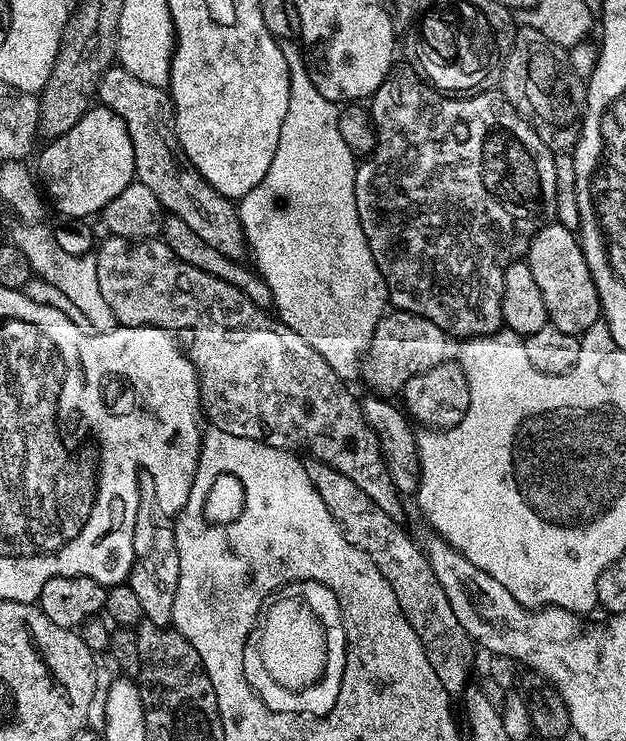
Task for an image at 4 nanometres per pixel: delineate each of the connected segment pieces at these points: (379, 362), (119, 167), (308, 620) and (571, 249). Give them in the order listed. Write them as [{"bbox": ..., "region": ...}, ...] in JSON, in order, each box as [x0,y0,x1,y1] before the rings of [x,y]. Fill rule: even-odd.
[{"bbox":[363,310,446,393],"region":[[[399,310],[389,311],[378,322],[378,326],[372,335],[370,346],[368,347],[366,355],[363,357],[363,379],[368,379],[369,382],[380,391],[377,393],[399,393],[406,386],[406,382],[410,382],[410,378],[414,378],[419,372],[425,372],[434,366],[445,363],[446,356],[444,356],[444,340],[446,341],[445,332],[438,326],[434,326],[434,322],[430,322],[426,318],[415,316],[409,312],[402,312]]]},{"bbox":[38,107,136,218],"region":[[[89,107],[88,111],[82,114],[82,118],[78,118],[78,122],[74,122],[74,126],[66,130],[66,134],[49,139],[45,144],[48,145],[44,149],[43,147],[39,149],[41,152],[38,180],[51,207],[53,204],[60,211],[61,217],[92,218],[95,212],[96,215],[103,213],[105,206],[114,198],[118,198],[118,194],[122,194],[122,190],[126,190],[126,186],[134,182],[136,167],[134,166],[134,148],[130,146],[130,134],[122,118],[118,118],[118,114],[114,114],[108,108]]]},{"bbox":[247,584,341,712],"region":[[[304,584],[304,588],[292,588],[292,592],[288,592],[288,596],[284,596],[284,604],[276,604],[276,608],[272,608],[272,612],[268,612],[268,620],[264,620],[262,634],[253,638],[248,647],[247,676],[252,676],[252,684],[256,684],[256,688],[260,688],[260,692],[264,692],[264,700],[268,700],[268,704],[272,704],[272,708],[281,708],[281,710],[308,708],[308,712],[324,712],[324,708],[328,708],[336,695],[337,676],[340,676],[341,666],[340,616],[336,616],[336,600],[332,600],[332,596],[328,596],[328,592],[324,592],[324,588],[317,588],[315,585]]]},{"bbox":[526,222,602,337],"region":[[[557,222],[548,224],[545,228],[539,228],[528,247],[526,263],[530,266],[530,274],[534,274],[534,282],[538,282],[538,290],[542,290],[542,302],[547,323],[553,324],[558,330],[574,337],[579,337],[586,330],[590,330],[590,326],[598,323],[602,316],[598,290],[594,286],[590,266],[586,266],[586,258],[582,254],[575,231]]]}]

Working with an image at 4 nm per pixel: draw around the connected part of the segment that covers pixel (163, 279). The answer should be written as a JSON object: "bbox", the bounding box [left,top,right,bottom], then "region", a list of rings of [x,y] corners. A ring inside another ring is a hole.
{"bbox":[94,234,404,520],"region":[[[111,234],[105,235],[105,237],[105,240],[103,237],[99,241],[94,257],[97,264],[98,289],[102,292],[102,297],[105,298],[107,305],[110,306],[110,310],[113,311],[115,323],[125,328],[149,324],[155,328],[166,330],[174,337],[176,343],[184,349],[184,354],[188,357],[188,361],[194,366],[196,377],[200,383],[200,406],[207,423],[211,427],[218,430],[226,430],[226,434],[235,434],[237,438],[250,438],[254,442],[262,442],[266,446],[274,446],[275,448],[301,450],[300,448],[304,448],[309,444],[312,447],[313,454],[316,455],[313,457],[319,463],[329,464],[334,470],[338,470],[338,474],[346,474],[346,478],[350,478],[350,482],[354,482],[354,486],[358,486],[358,490],[362,490],[371,500],[378,502],[378,506],[382,506],[382,510],[386,510],[386,514],[390,514],[390,518],[400,520],[403,517],[404,508],[400,505],[402,493],[396,489],[394,482],[390,478],[390,470],[386,466],[384,455],[380,452],[380,443],[375,432],[372,431],[372,425],[364,421],[361,401],[359,399],[356,401],[355,394],[348,389],[351,387],[342,377],[334,374],[330,362],[326,362],[326,358],[322,358],[322,354],[318,354],[318,350],[314,350],[314,346],[310,346],[310,342],[306,342],[306,338],[302,338],[302,334],[294,334],[294,330],[290,330],[290,326],[286,326],[275,315],[269,314],[265,309],[254,306],[254,302],[250,302],[250,298],[246,298],[246,294],[242,294],[242,290],[238,290],[234,286],[230,286],[226,282],[222,282],[218,278],[214,278],[186,262],[177,260],[174,250],[170,250],[170,246],[166,246],[163,239],[129,242],[123,240],[120,236]]]}

